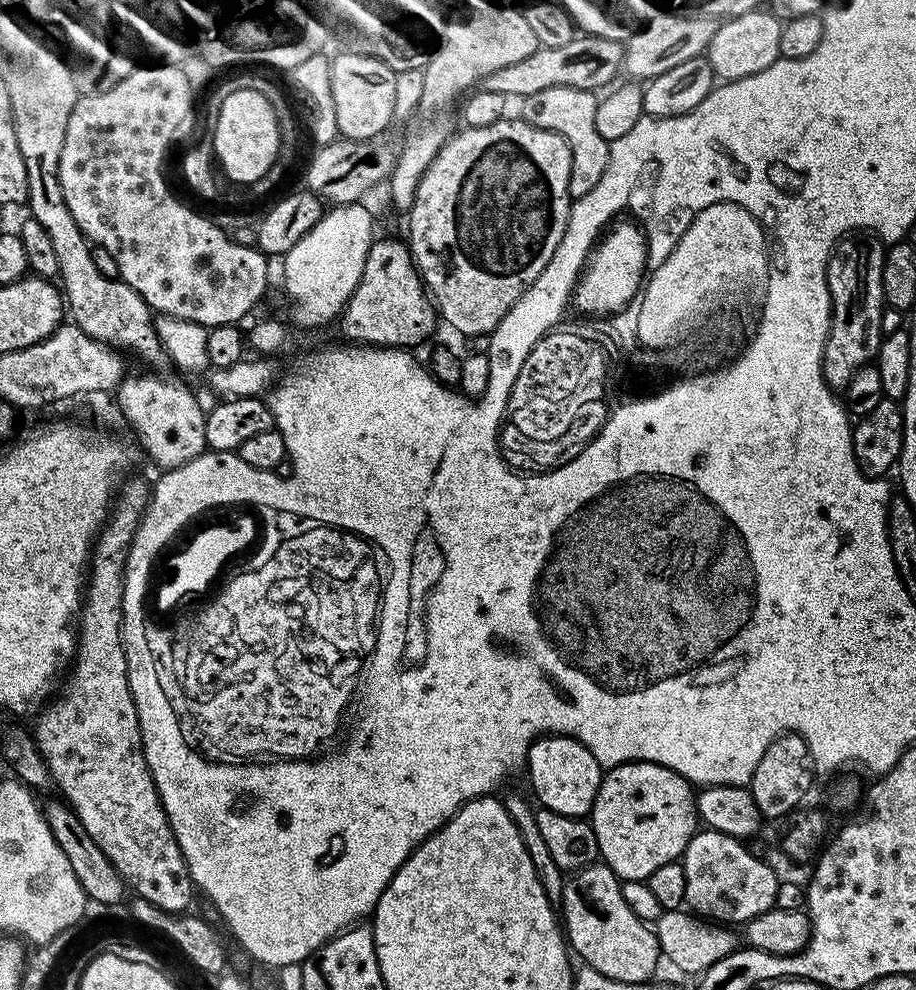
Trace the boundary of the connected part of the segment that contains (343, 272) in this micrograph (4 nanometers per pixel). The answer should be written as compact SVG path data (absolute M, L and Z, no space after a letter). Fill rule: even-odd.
M359 202L355 204L337 204L329 207L320 221L308 231L282 258L284 264L284 288L292 295L296 305L292 308L292 316L304 328L320 328L337 319L344 311L344 305L354 294L358 282L362 278L362 266L366 266L368 248L374 243L372 236L374 218L369 210Z

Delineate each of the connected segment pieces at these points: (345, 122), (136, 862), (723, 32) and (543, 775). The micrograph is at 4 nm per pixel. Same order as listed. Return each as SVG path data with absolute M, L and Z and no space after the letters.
M349 50L331 61L330 90L333 91L337 130L345 140L369 140L389 127L396 112L397 73L376 56Z
M132 480L128 485L126 484L127 483L119 489L118 495L111 505L110 515L104 527L101 528L99 536L96 537L94 547L90 553L90 571L86 576L86 595L83 597L82 611L78 616L78 640L80 636L80 645L76 648L76 660L74 656L74 663L67 673L67 676L69 675L68 685L64 688L64 696L58 697L57 700L37 718L34 735L36 744L40 748L40 753L44 755L44 760L48 764L48 769L52 774L55 787L57 789L60 787L61 793L59 792L59 795L63 797L68 807L78 814L82 826L86 826L86 834L90 834L90 838L94 838L94 842L102 850L102 854L106 854L106 858L110 858L110 862L118 870L118 874L123 878L125 885L127 885L135 895L146 898L153 909L171 912L173 914L184 914L191 909L188 907L192 904L194 885L188 871L188 864L184 860L182 850L176 841L176 835L172 833L172 827L168 825L168 815L165 814L164 807L160 801L160 792L156 788L156 783L152 780L152 771L149 770L148 763L144 757L144 742L143 736L140 733L141 713L138 711L138 707L131 694L130 682L128 681L128 663L126 662L126 654L124 653L124 563L128 557L128 548L132 544L136 528L144 518L144 510L148 507L148 501L150 499L150 488L147 483L144 485L140 480Z
M768 10L747 12L741 16L725 19L717 27L714 38L710 38L708 43L706 59L712 67L713 77L724 82L750 78L750 74L758 74L758 70L766 70L766 66L781 59L779 50L781 27L781 21Z
M549 734L536 740L528 751L526 773L539 803L563 816L584 818L591 813L594 798L600 789L602 769L598 758L582 746L574 736Z

